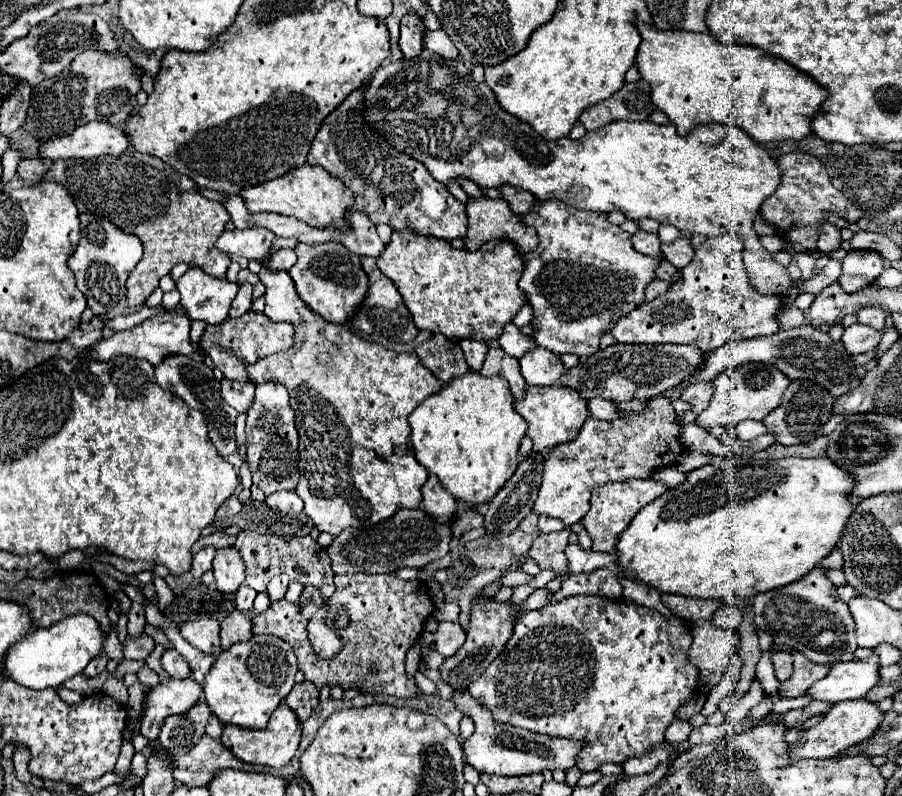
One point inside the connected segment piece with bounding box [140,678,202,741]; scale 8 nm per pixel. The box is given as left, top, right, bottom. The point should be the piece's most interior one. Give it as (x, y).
(176, 696)

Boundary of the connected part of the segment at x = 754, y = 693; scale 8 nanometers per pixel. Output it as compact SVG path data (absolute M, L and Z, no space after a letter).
M754 680L750 692L736 704L736 708L728 714L728 718L732 718L732 720L742 720L742 718L744 718L744 716L746 716L762 698L764 698L764 690L762 690L760 682Z

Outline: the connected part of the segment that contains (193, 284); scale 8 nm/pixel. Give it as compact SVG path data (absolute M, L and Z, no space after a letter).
M190 268L176 280L176 290L180 292L180 306L190 320L222 324L228 320L228 310L238 292L238 284L232 284L226 278L208 276L200 268Z

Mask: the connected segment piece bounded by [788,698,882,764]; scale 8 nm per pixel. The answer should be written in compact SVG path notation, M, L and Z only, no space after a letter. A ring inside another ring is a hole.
M844 700L830 708L830 712L812 728L804 730L800 740L796 744L788 746L790 764L802 760L802 758L814 758L814 760L828 760L834 756L840 756L844 750L848 750L852 744L860 744L868 740L882 722L882 712L876 708L876 704L862 700Z

